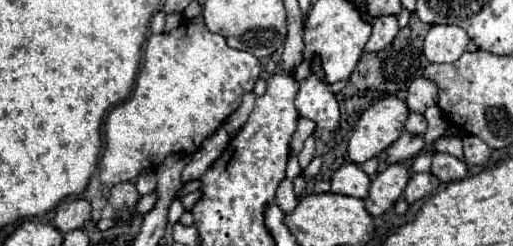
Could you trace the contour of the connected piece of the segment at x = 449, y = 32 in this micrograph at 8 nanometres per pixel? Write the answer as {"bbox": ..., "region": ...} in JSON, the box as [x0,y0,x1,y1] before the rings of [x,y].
{"bbox":[424,26,468,62],"region":[[[432,26],[424,38],[424,56],[430,62],[456,62],[468,42],[468,34],[458,26]]]}

